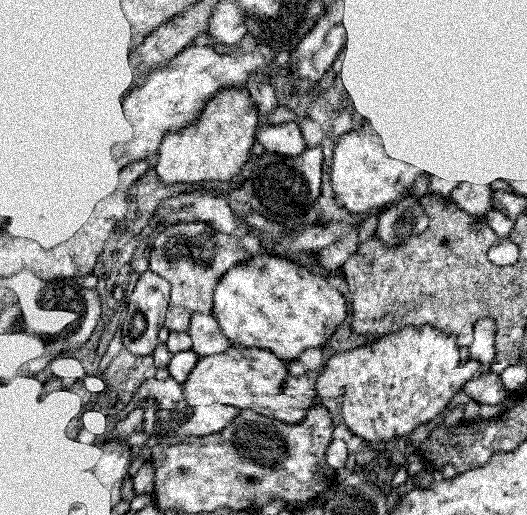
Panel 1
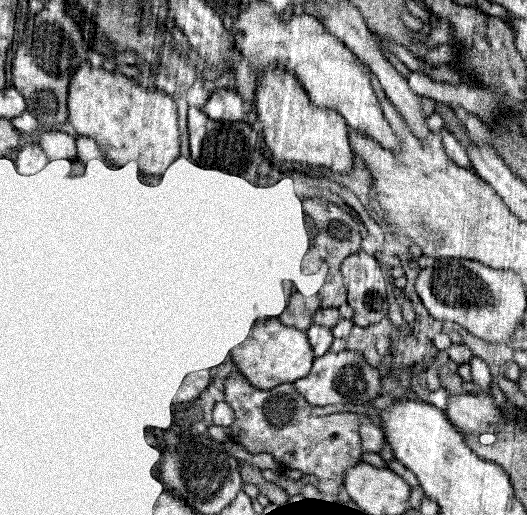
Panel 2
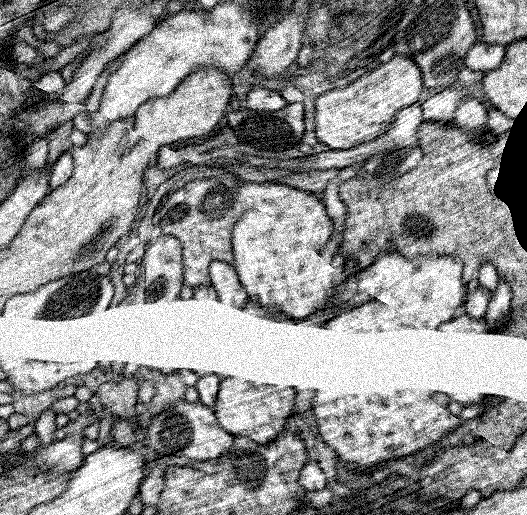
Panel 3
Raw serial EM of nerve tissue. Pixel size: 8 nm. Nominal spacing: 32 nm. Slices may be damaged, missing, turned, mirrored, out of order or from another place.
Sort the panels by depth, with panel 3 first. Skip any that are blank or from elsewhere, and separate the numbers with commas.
3, 2, 1

